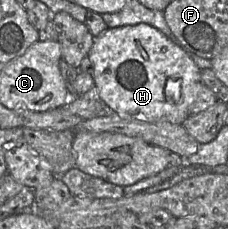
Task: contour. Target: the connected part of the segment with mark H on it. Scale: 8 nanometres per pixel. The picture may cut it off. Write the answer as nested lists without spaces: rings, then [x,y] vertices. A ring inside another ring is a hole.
[[[145,23],[107,28],[95,37],[88,56],[94,68],[95,89],[99,97],[122,117],[182,124],[189,116],[189,107],[197,95],[202,69],[195,64],[189,52],[157,28]],[[141,48],[147,53],[147,59],[143,59]]]

